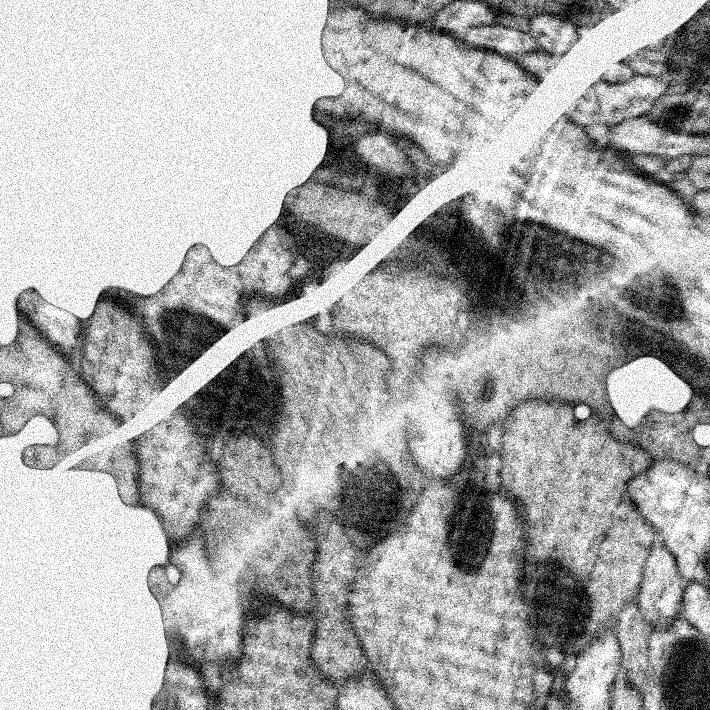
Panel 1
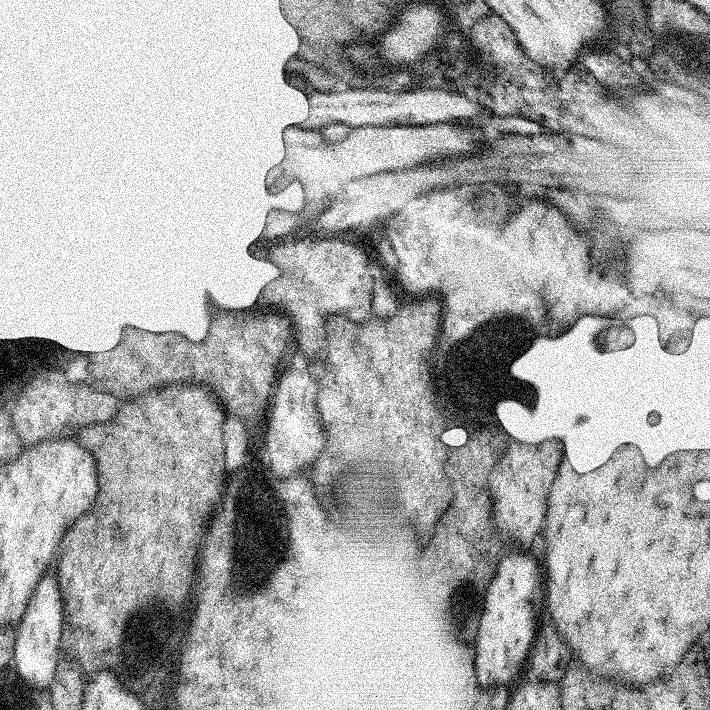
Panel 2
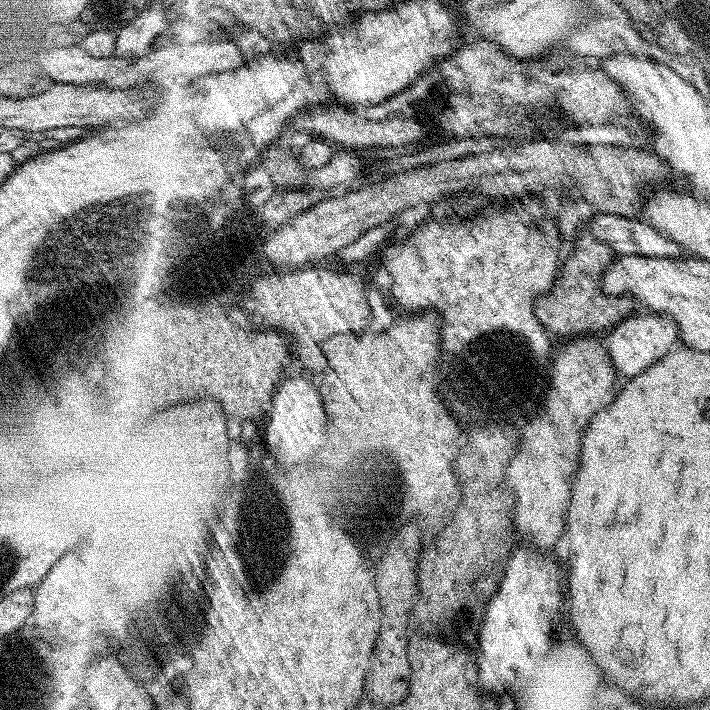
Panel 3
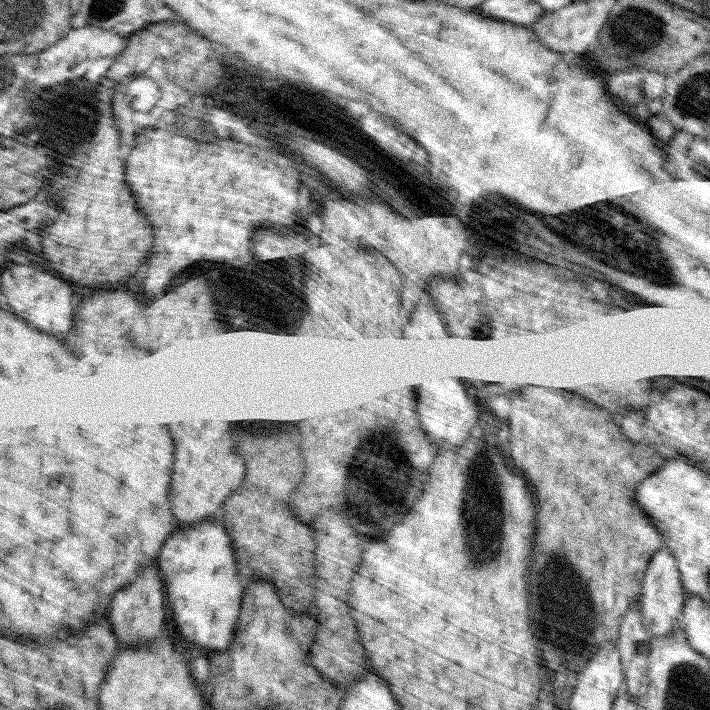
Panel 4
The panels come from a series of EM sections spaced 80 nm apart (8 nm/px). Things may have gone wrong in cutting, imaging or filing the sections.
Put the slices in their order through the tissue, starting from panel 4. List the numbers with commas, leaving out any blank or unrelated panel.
4, 1, 3, 2

